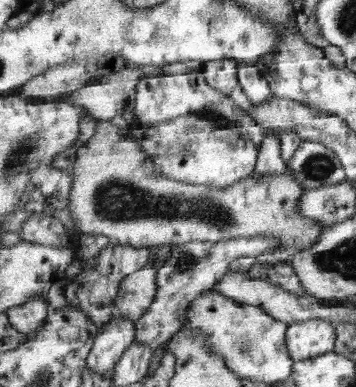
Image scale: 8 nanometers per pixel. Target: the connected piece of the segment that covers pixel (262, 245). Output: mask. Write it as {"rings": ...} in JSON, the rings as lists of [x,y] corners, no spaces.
{"rings":[[[256,237],[256,238],[235,238],[222,242],[193,242],[185,245],[177,245],[172,247],[171,257],[160,268],[158,275],[158,292],[153,304],[138,321],[136,321],[136,329],[138,330],[137,340],[145,345],[151,345],[153,349],[164,344],[169,344],[175,333],[182,327],[182,316],[185,316],[189,306],[202,296],[205,291],[211,291],[219,281],[229,273],[230,265],[235,261],[244,257],[254,258],[261,254],[273,252],[279,249],[279,244],[272,237]]]}

